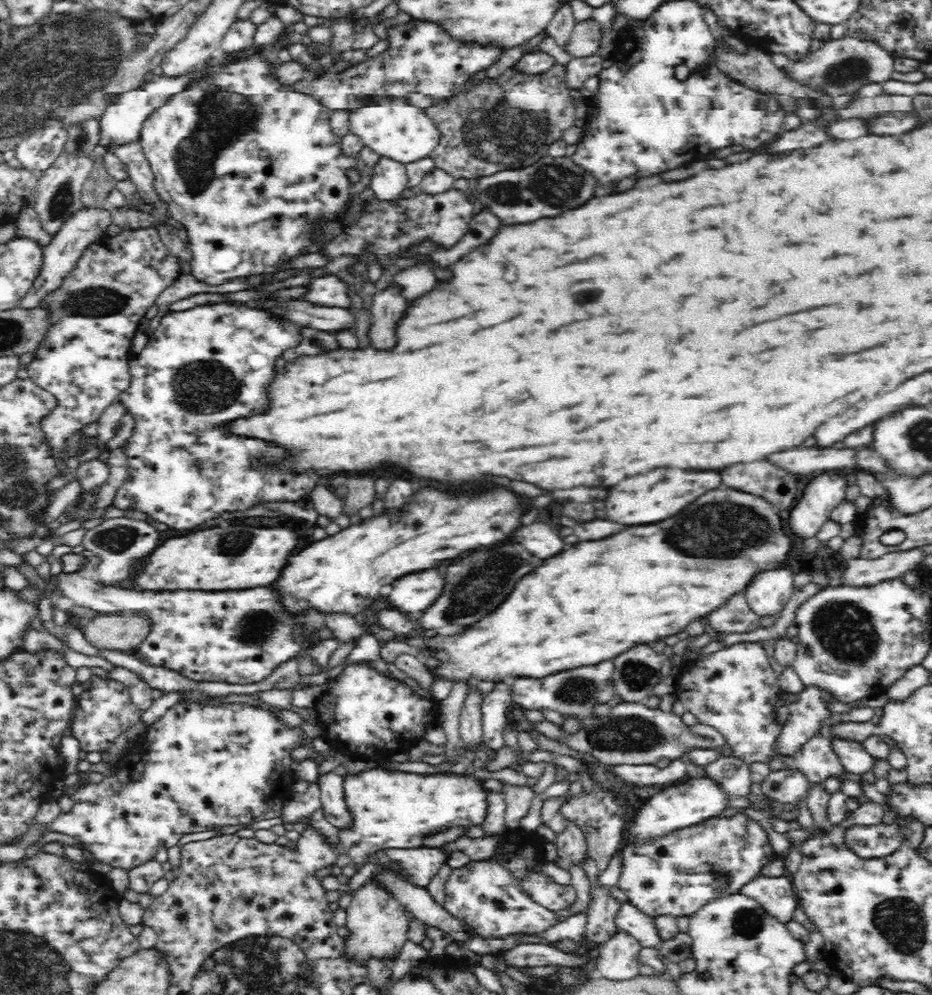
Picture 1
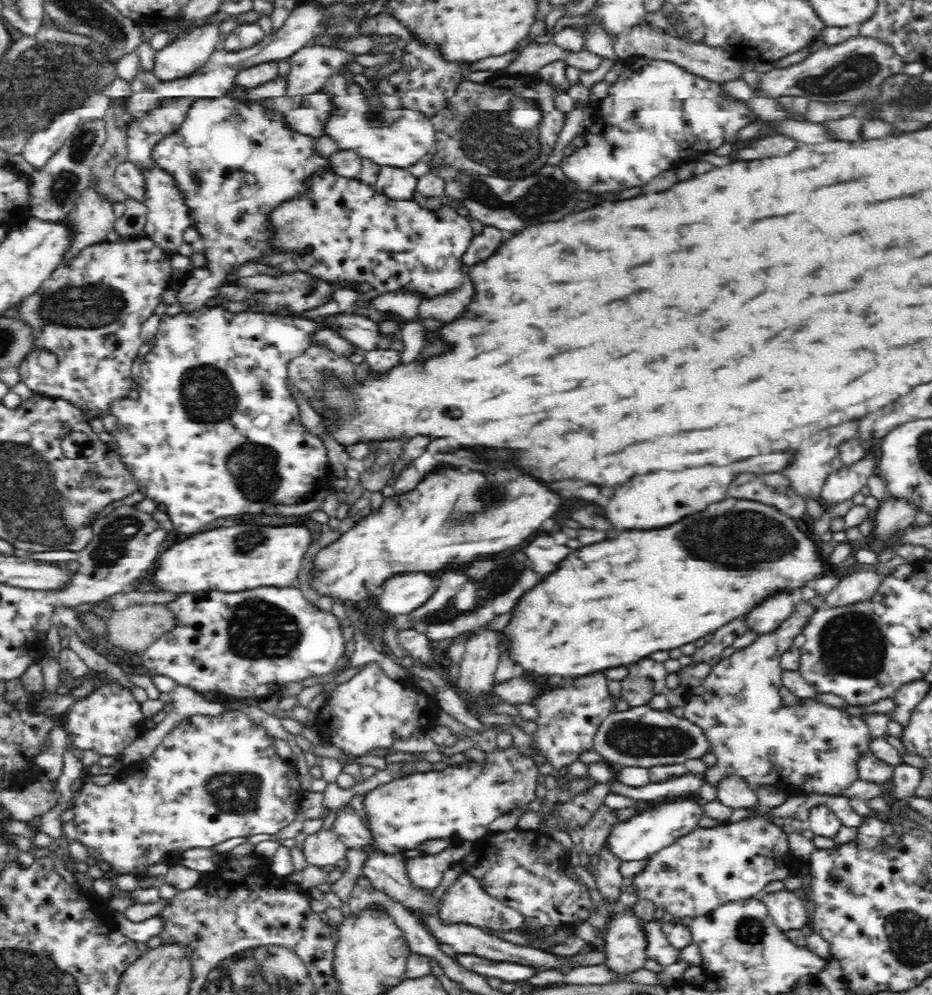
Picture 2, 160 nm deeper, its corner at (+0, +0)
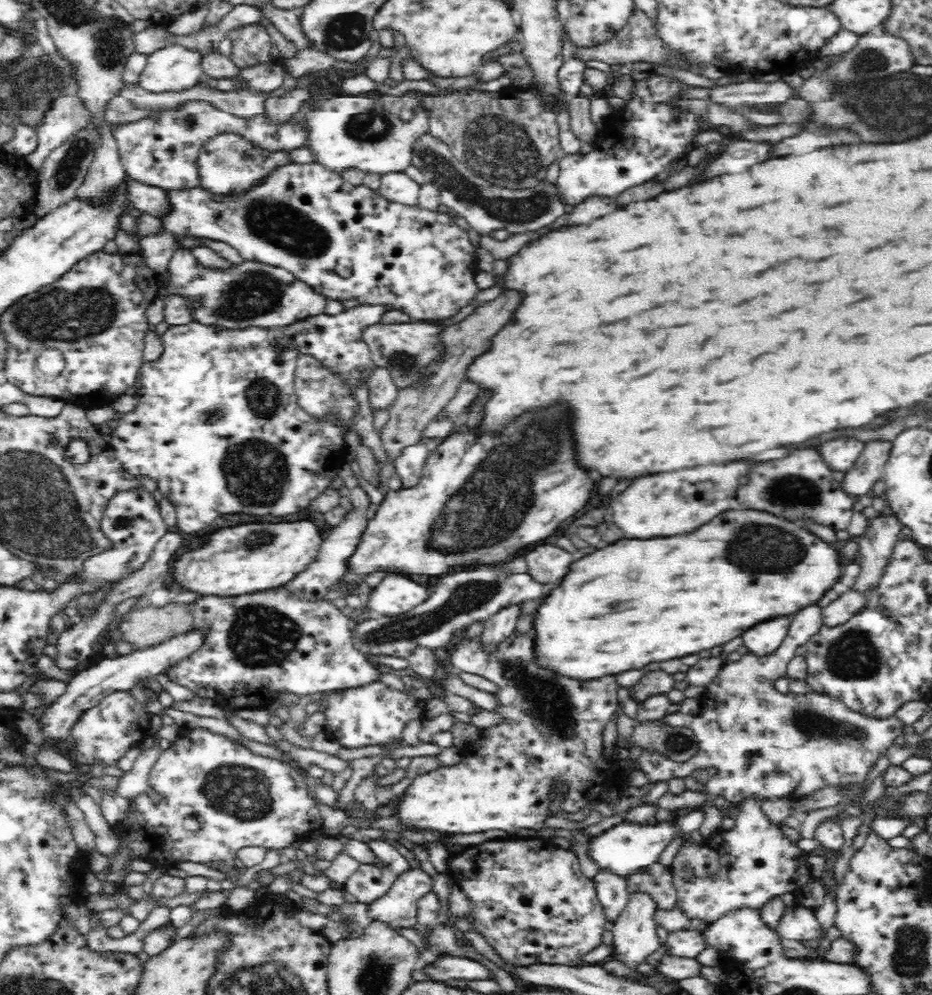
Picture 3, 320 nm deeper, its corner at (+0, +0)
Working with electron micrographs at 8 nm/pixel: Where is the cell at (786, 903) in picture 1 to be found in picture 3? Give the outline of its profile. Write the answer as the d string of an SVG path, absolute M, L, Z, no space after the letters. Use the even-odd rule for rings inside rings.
M802 904L785 908L775 930L781 938L799 941L818 940L826 934L816 920L814 911Z

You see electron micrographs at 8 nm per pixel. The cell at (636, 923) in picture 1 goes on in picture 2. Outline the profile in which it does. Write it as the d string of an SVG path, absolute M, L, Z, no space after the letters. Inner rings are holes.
M640 920L639 927L646 937L645 953L651 958L670 970L677 960L677 948L674 948L666 938L660 923L656 920Z

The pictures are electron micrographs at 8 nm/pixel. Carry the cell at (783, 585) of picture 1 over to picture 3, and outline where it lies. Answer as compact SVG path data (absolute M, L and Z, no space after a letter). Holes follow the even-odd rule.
M774 616L770 620L758 622L744 630L744 644L748 646L748 651L756 655L770 654L781 646L782 638L787 636L788 624L788 616Z

